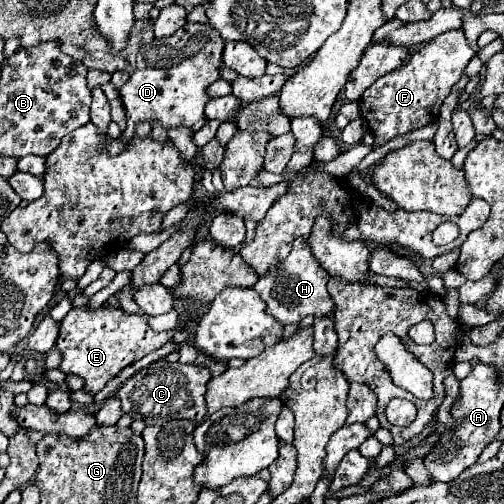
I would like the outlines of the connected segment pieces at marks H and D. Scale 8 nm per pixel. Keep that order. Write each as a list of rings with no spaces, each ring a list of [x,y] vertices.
[[[297,238],[293,242],[291,254],[269,270],[267,276],[259,278],[259,282],[253,286],[263,302],[267,304],[267,312],[277,318],[281,324],[299,324],[305,316],[333,316],[333,300],[327,292],[327,280],[329,274],[321,268],[321,264],[315,260],[309,244],[303,238]]]
[[[187,22],[179,32],[167,38],[155,38],[145,44],[137,54],[137,70],[121,88],[121,100],[127,116],[127,128],[121,134],[121,140],[129,142],[135,136],[135,128],[141,122],[161,124],[163,128],[187,126],[191,128],[205,114],[205,104],[211,100],[207,94],[209,84],[221,78],[221,54],[223,40],[217,30],[209,24],[191,24]]]

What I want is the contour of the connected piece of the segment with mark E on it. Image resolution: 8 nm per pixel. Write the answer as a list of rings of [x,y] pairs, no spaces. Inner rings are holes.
[[[73,308],[59,322],[59,338],[55,342],[55,348],[61,352],[59,370],[83,378],[83,390],[95,396],[113,376],[119,374],[119,370],[161,348],[171,338],[173,332],[153,332],[145,318],[137,314],[125,314],[115,308],[99,308],[95,312],[87,308]]]

